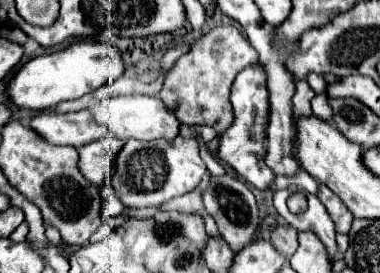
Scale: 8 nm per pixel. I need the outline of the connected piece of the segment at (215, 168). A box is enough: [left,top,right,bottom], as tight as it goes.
[194,137,226,175]

